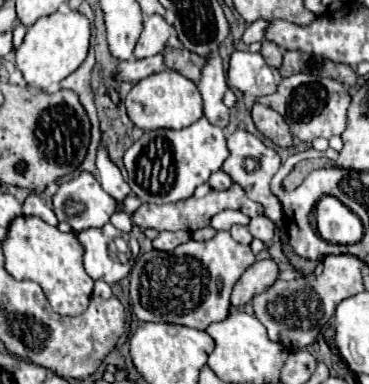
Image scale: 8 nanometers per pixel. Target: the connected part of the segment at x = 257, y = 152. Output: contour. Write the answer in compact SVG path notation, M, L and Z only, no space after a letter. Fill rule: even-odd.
M236 129L228 137L228 151L230 151L230 157L224 161L222 169L232 177L234 183L238 183L246 191L246 195L250 199L254 199L256 203L260 203L264 207L264 215L268 219L272 219L274 223L280 221L284 217L282 205L270 191L270 179L280 169L280 155L272 147L266 147L256 135L248 133L246 129Z

